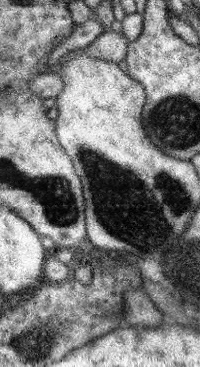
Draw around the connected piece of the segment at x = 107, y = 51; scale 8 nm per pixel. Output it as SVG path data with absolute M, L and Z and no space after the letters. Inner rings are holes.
M107 30L101 33L99 38L90 43L88 47L77 50L77 53L89 54L91 58L111 60L111 62L118 64L119 61L126 59L128 42L122 31Z

